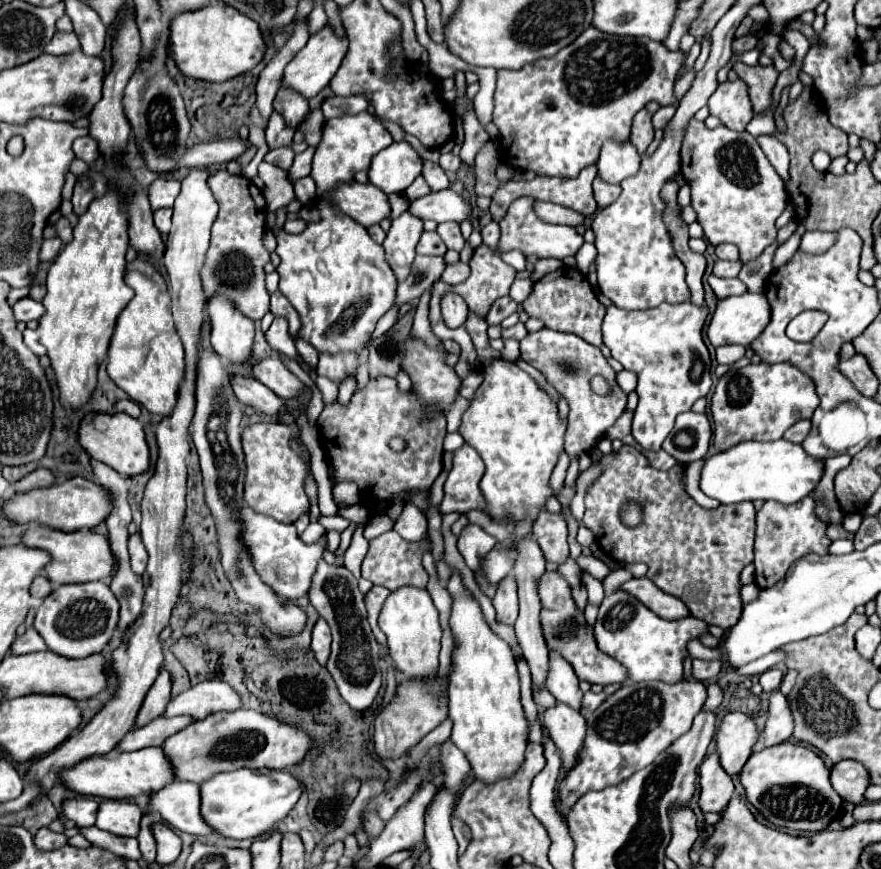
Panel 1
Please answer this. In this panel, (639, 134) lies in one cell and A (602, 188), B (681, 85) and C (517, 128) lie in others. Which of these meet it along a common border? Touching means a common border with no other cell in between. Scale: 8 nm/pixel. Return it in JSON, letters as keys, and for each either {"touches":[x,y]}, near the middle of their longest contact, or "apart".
{"A":"apart","B":"apart","C":{"touches":[632,120]}}

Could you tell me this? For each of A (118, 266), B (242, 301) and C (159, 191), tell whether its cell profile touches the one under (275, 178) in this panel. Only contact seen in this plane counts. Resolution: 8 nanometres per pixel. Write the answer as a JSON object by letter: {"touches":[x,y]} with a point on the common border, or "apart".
{"A":"apart","B":{"touches":[265,200]},"C":"apart"}

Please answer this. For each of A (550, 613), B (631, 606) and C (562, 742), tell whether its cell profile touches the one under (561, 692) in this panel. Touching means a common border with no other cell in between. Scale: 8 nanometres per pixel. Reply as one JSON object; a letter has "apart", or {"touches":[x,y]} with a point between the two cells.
{"A":{"touches":[566,661]},"B":"apart","C":{"touches":[568,705]}}

